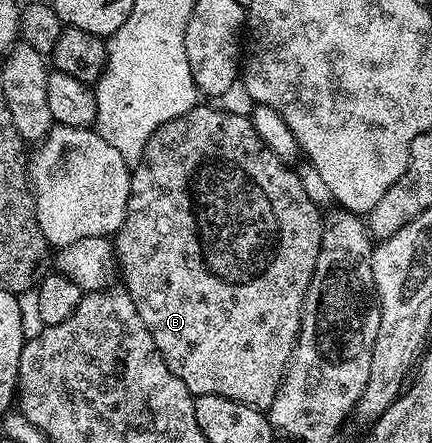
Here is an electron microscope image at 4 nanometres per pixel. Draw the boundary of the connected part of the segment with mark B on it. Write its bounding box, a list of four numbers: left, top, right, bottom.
[114,103,322,411]

